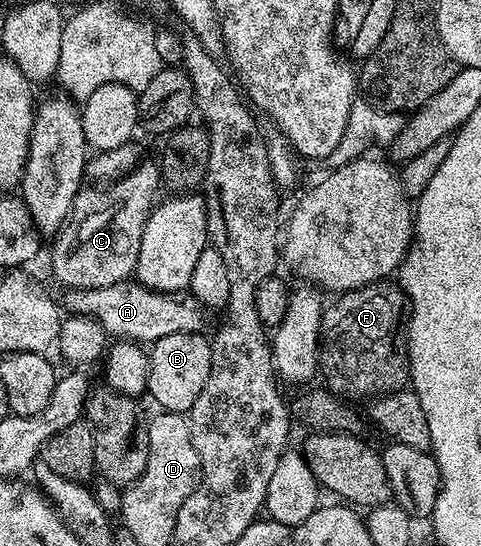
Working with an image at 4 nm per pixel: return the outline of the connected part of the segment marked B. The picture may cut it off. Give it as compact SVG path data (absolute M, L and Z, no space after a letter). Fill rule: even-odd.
M177 332L153 342L149 352L147 392L165 412L185 414L207 383L211 370L211 340L202 333Z

